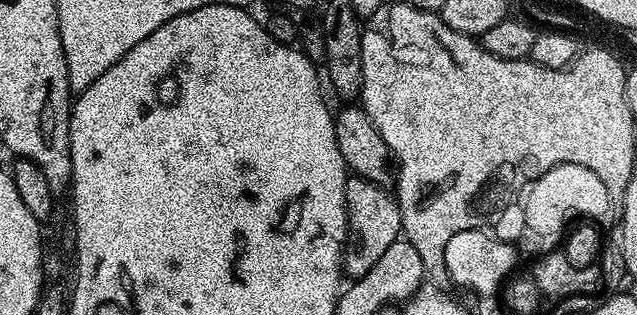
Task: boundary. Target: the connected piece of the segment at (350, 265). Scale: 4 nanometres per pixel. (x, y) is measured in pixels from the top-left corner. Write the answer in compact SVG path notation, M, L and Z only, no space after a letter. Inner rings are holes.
M355 174L346 182L346 210L348 211L348 239L344 245L342 268L352 278L362 277L390 244L402 236L400 205L397 197L387 187L370 182Z

